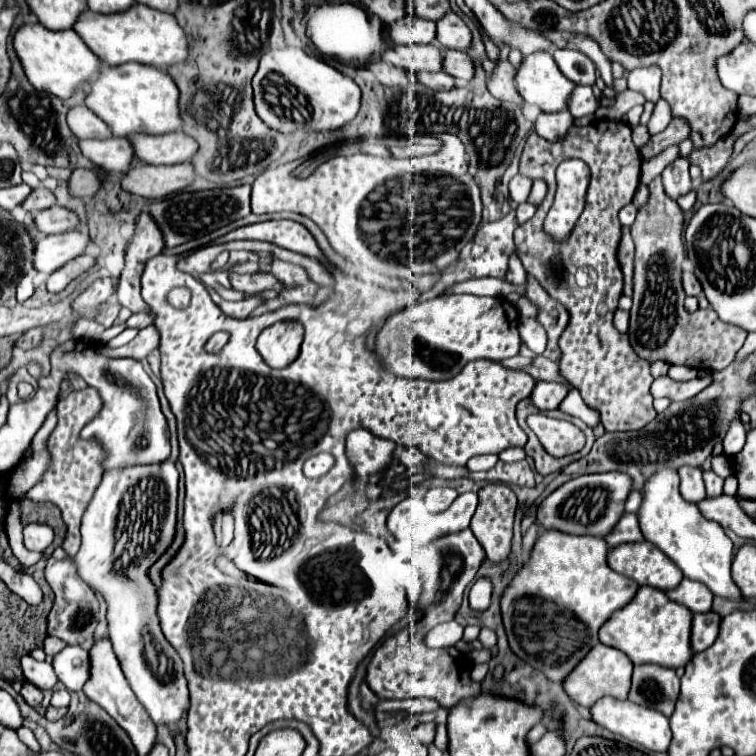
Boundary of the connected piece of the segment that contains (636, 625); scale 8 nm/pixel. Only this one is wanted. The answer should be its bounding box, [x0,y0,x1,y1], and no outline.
[599,585,695,669]

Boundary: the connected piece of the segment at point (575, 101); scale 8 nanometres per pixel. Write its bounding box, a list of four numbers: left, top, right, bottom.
[569,87,599,119]

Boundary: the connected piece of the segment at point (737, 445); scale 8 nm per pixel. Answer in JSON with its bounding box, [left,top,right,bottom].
[723,419,746,457]

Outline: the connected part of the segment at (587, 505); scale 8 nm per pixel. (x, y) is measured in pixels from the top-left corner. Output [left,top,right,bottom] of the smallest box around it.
[537,473,631,537]

